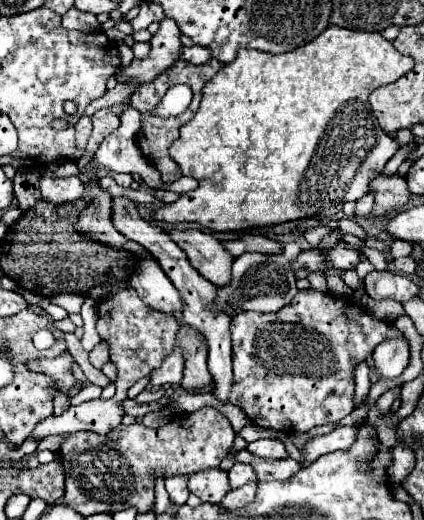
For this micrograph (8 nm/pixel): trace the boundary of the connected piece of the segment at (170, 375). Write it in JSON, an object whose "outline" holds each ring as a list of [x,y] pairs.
{"outline":[[[175,348],[173,354],[163,362],[161,368],[151,372],[151,386],[163,386],[163,384],[181,384],[183,378],[183,356]]]}

